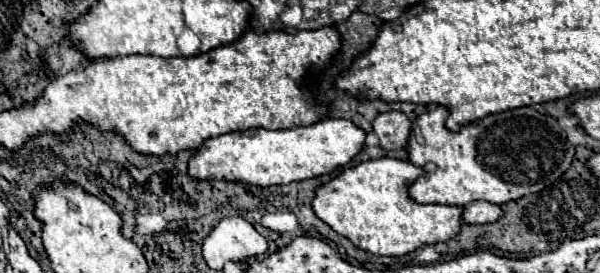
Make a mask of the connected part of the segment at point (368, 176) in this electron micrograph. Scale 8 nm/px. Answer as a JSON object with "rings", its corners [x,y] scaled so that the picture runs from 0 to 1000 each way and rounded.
{"rings":[[[657,579],[610,586],[573,615],[550,667],[537,674],[520,725],[523,784],[557,850],[577,864],[593,908],[623,938],[670,938],[707,894],[743,886],[767,850],[767,755],[693,747],[680,718],[687,659],[700,645],[700,615]]]}

